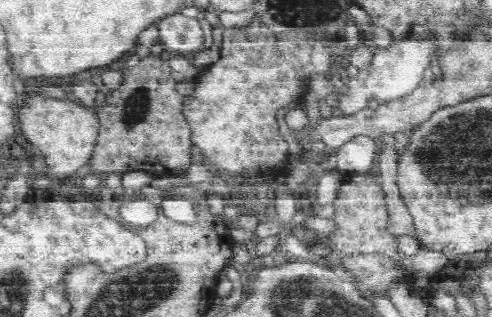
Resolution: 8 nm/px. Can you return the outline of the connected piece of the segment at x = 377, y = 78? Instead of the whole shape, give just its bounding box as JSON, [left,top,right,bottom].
[338,33,435,117]

